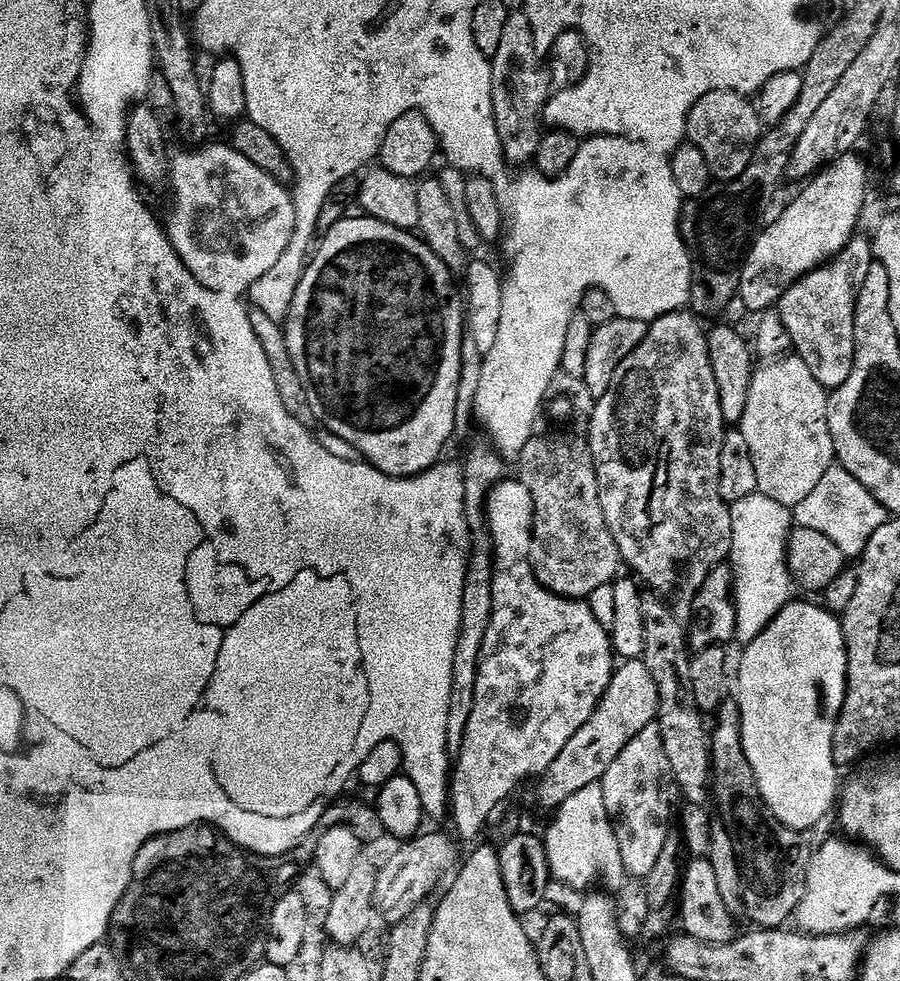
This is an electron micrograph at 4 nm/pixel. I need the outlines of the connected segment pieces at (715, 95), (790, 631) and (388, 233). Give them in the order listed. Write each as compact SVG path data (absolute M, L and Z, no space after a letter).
M718 90L706 94L706 98L698 98L688 115L687 143L698 146L698 150L706 154L706 166L710 166L713 177L720 182L739 179L750 166L753 152L761 137L762 121L757 105L738 92Z
M790 602L769 624L768 629L754 642L744 649L744 657L740 660L740 717L742 718L742 746L746 750L746 758L750 758L750 766L754 769L754 778L758 778L758 790L766 802L766 806L774 814L779 824L785 824L793 833L808 832L816 828L828 815L833 815L842 792L842 780L839 780L838 769L834 762L834 732L836 723L842 714L846 690L848 689L848 651L844 641L844 625L827 608L816 604L796 604Z
M352 214L338 221L329 232L323 233L310 263L305 267L297 293L294 294L293 306L286 319L286 335L290 358L294 358L294 370L302 378L306 398L314 410L317 421L338 438L345 439L350 446L357 449L372 467L387 476L415 478L435 468L441 463L440 455L453 439L455 430L455 406L458 405L458 388L462 370L462 342L466 333L466 300L456 289L457 277L420 239L419 235L404 232L386 222L376 220L373 216Z

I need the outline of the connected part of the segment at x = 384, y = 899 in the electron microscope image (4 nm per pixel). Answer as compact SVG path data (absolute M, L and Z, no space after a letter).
M421 835L419 838L405 843L401 847L404 849L401 852L394 853L389 858L388 865L379 869L376 878L375 911L379 915L380 912L384 915L384 920L388 923L388 926L401 924L419 904L425 903L429 899L428 895L439 886L440 879L448 871L451 873L457 867L457 841L451 835L449 835L450 837L423 836Z

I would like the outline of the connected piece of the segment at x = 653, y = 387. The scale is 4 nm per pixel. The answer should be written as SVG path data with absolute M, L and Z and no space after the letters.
M691 311L671 312L666 316L651 321L646 338L638 346L638 350L626 358L626 362L618 368L618 374L610 386L610 390L595 401L596 409L592 412L592 425L588 428L586 443L596 463L598 490L602 502L602 514L606 514L606 526L620 552L620 559L637 572L639 583L653 588L657 597L663 598L681 621L692 619L692 603L696 601L702 582L716 568L721 567L729 559L732 542L732 509L720 493L720 475L722 474L722 446L726 435L726 425L722 418L722 402L718 398L718 378L714 378L714 366L710 366L710 350L708 349L708 332L700 324Z

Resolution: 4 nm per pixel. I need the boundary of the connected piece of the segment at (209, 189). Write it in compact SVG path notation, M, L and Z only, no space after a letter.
M212 143L171 157L172 213L166 219L166 231L180 260L202 286L243 297L290 246L296 211L285 185L242 158L231 143Z

